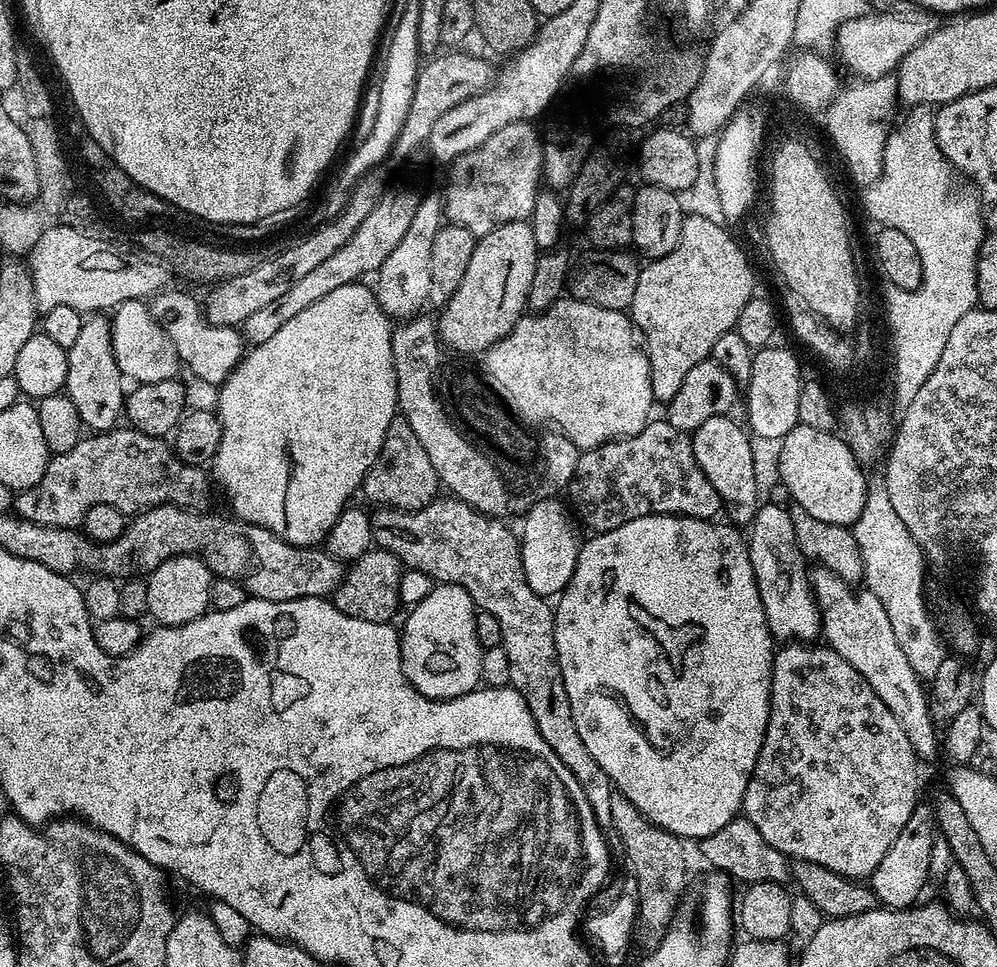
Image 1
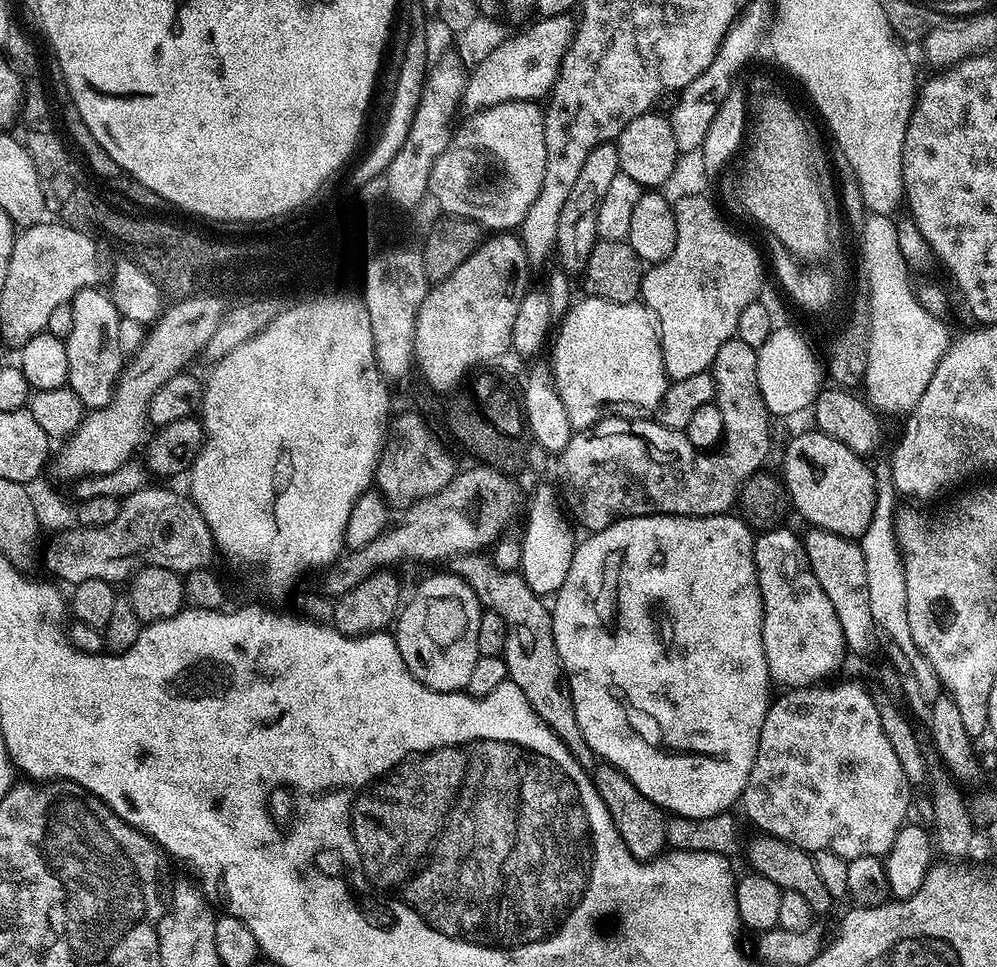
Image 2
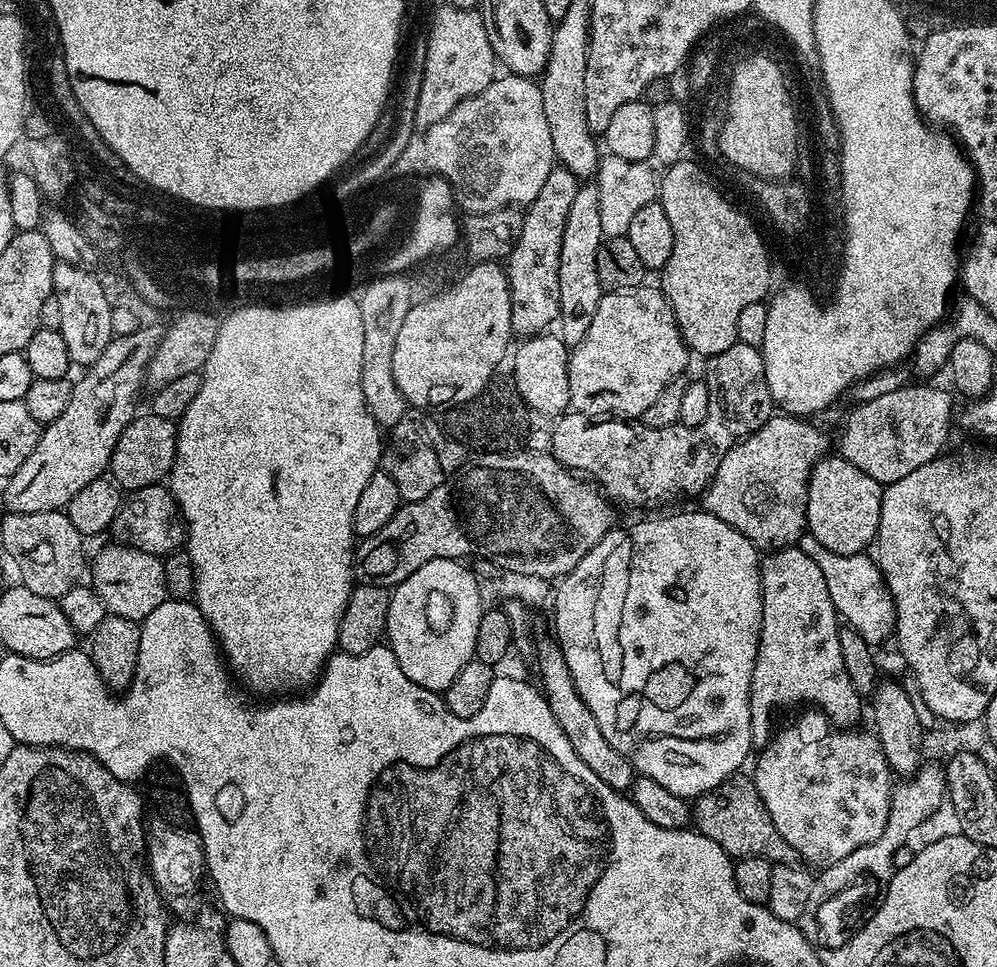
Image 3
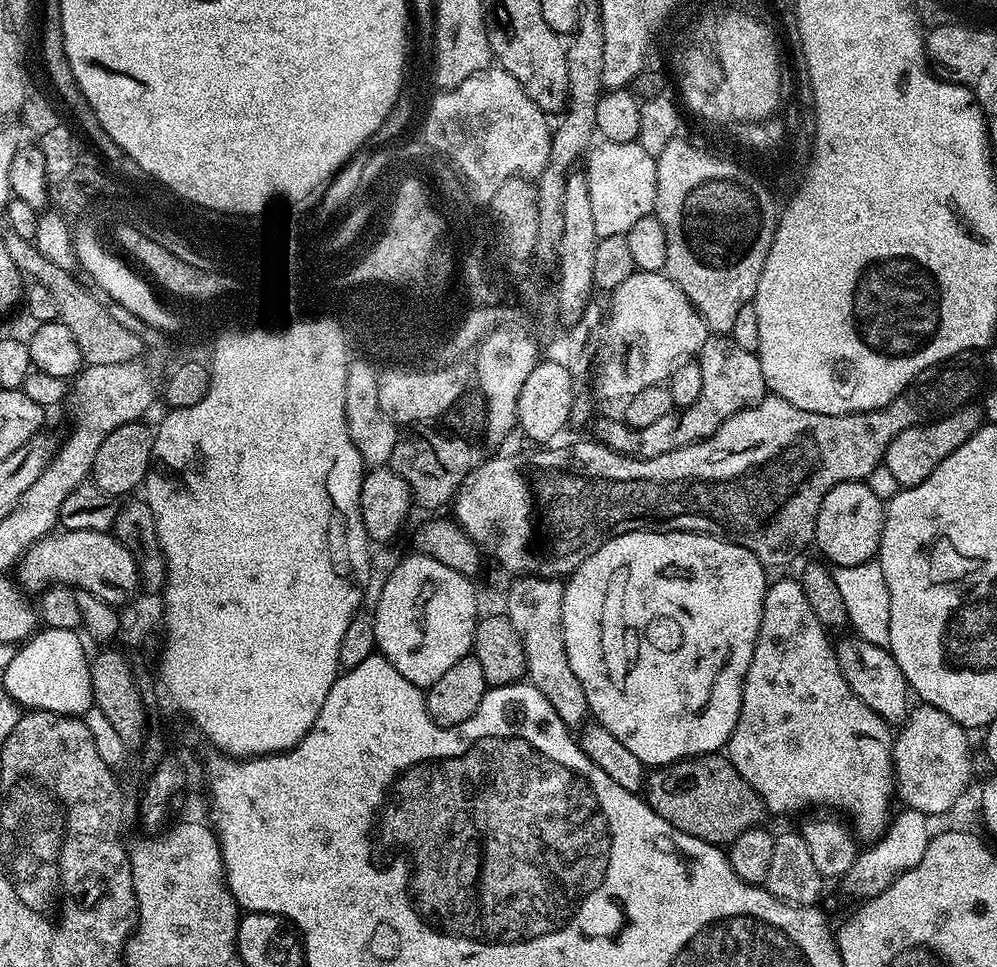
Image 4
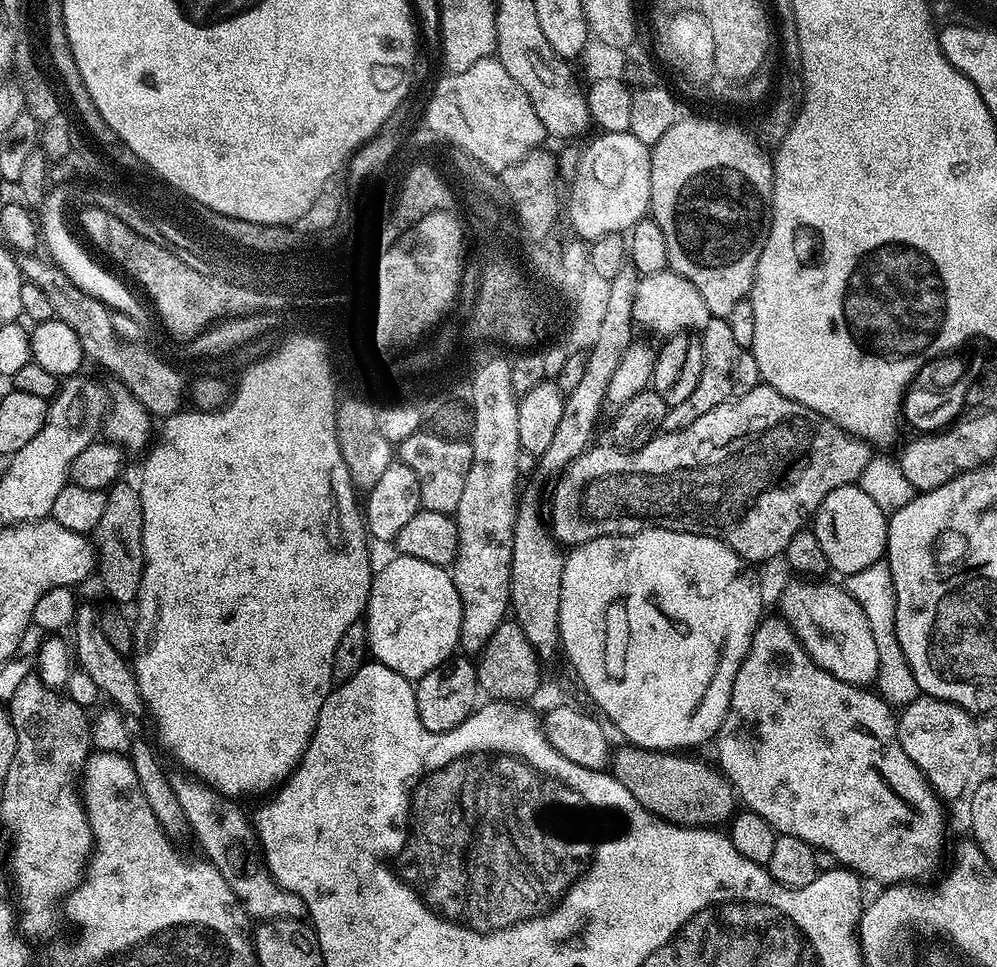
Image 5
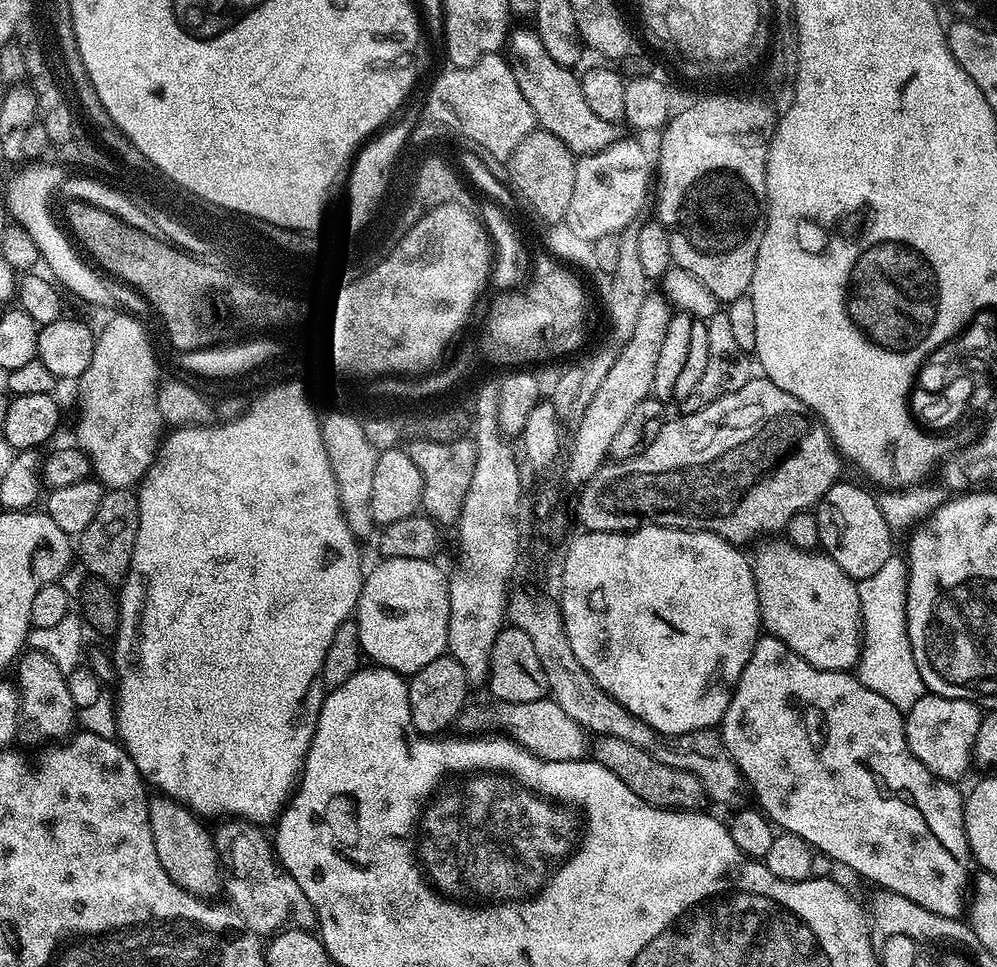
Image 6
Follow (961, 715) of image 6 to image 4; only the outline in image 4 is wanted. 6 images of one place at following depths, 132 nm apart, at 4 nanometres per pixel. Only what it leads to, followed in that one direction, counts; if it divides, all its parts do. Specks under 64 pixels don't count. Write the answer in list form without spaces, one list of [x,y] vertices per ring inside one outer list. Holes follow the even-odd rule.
[[[925,703],[919,707],[909,711],[908,719],[899,729],[892,745],[894,788],[904,799],[904,808],[913,808],[925,816],[942,814],[954,805],[972,780],[969,733],[961,724],[954,722],[950,714],[942,714],[942,710]]]

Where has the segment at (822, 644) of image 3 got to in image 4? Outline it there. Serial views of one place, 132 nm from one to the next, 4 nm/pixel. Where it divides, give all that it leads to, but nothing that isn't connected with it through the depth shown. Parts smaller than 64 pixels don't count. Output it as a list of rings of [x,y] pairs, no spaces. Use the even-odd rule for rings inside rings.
[[[773,579],[769,583],[754,654],[746,670],[738,722],[728,739],[726,755],[734,770],[754,786],[769,813],[788,812],[799,804],[834,804],[856,814],[854,828],[861,837],[876,838],[890,823],[888,799],[894,796],[894,732],[850,690],[828,636],[829,629],[814,614],[799,579]]]

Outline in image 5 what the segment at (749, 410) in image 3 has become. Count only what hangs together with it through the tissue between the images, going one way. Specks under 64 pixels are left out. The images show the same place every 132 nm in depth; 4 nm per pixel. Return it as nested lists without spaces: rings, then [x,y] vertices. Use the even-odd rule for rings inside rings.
[[[710,318],[699,337],[702,346],[702,378],[698,378],[698,386],[694,386],[694,391],[686,398],[686,402],[678,402],[678,406],[668,409],[664,419],[665,432],[686,430],[686,426],[698,422],[702,414],[710,414],[714,406],[722,406],[728,400],[737,400],[761,383],[758,362],[752,349],[735,340],[727,319]]]

